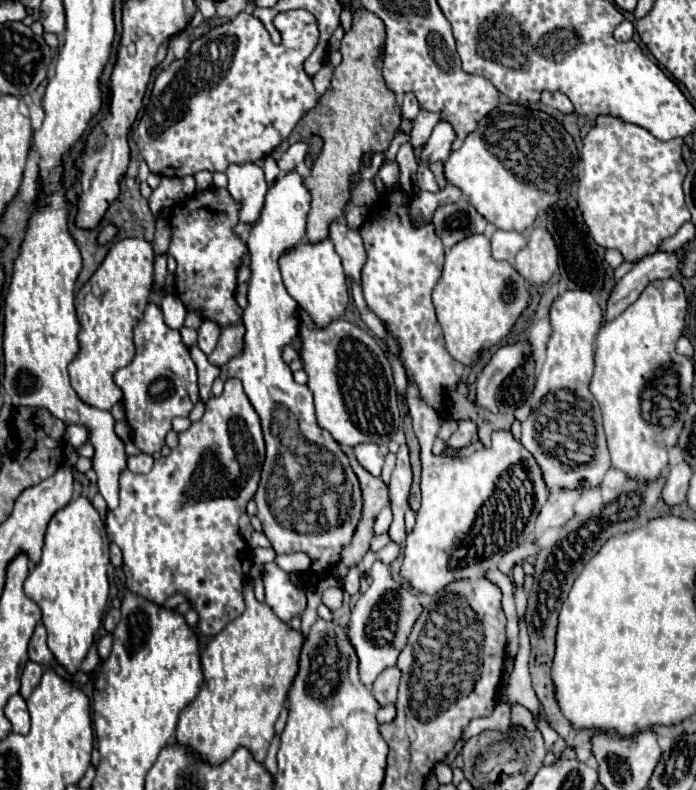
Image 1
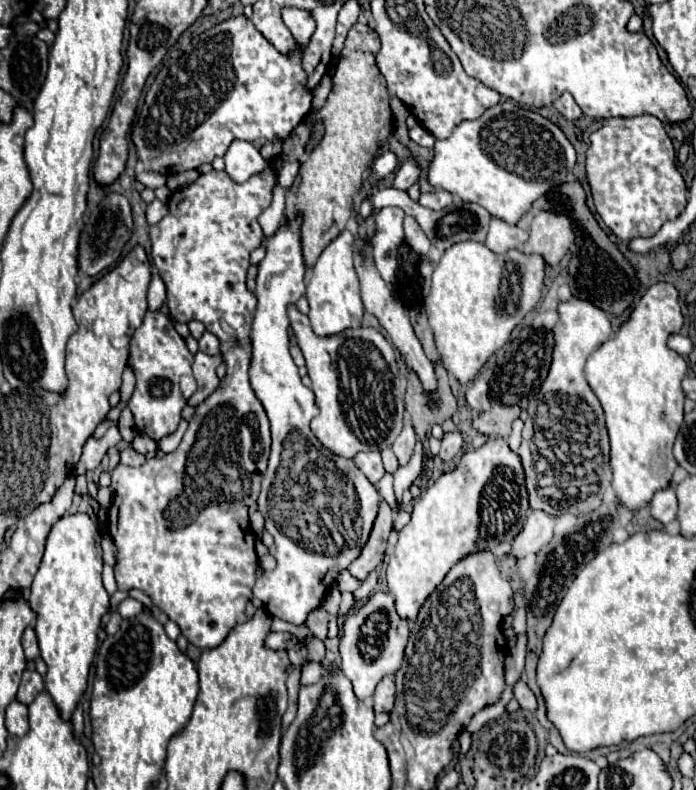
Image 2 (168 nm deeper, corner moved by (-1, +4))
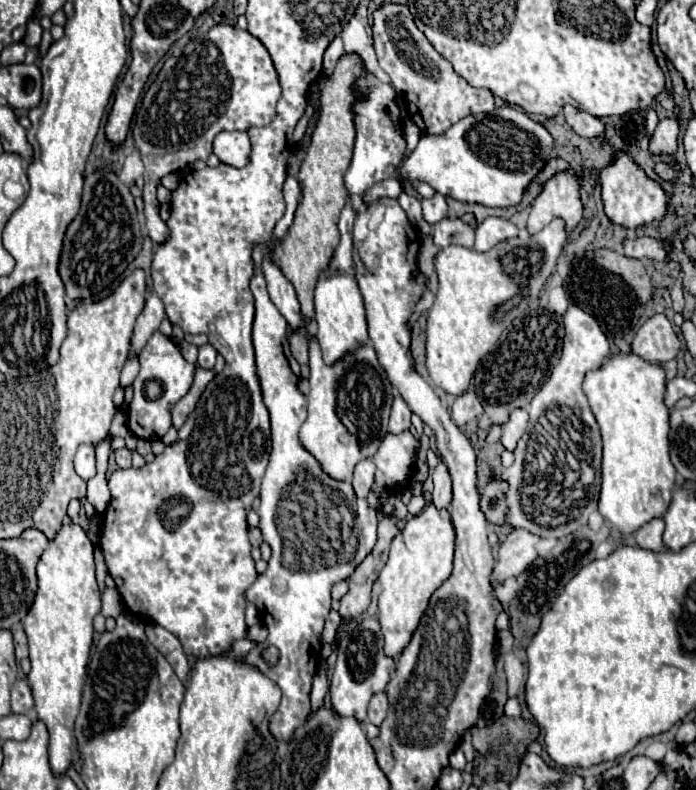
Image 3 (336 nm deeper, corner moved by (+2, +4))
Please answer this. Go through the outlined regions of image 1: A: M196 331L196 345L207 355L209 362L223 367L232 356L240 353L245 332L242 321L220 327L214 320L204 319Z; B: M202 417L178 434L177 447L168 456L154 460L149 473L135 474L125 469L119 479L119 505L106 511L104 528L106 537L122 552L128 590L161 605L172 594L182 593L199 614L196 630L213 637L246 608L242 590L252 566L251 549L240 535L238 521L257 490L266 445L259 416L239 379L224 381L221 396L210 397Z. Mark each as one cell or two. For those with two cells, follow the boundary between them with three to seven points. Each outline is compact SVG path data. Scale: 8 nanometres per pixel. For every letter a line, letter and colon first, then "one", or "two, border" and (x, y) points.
A: two, border (221, 327), (216, 344), (208, 356)
B: one

